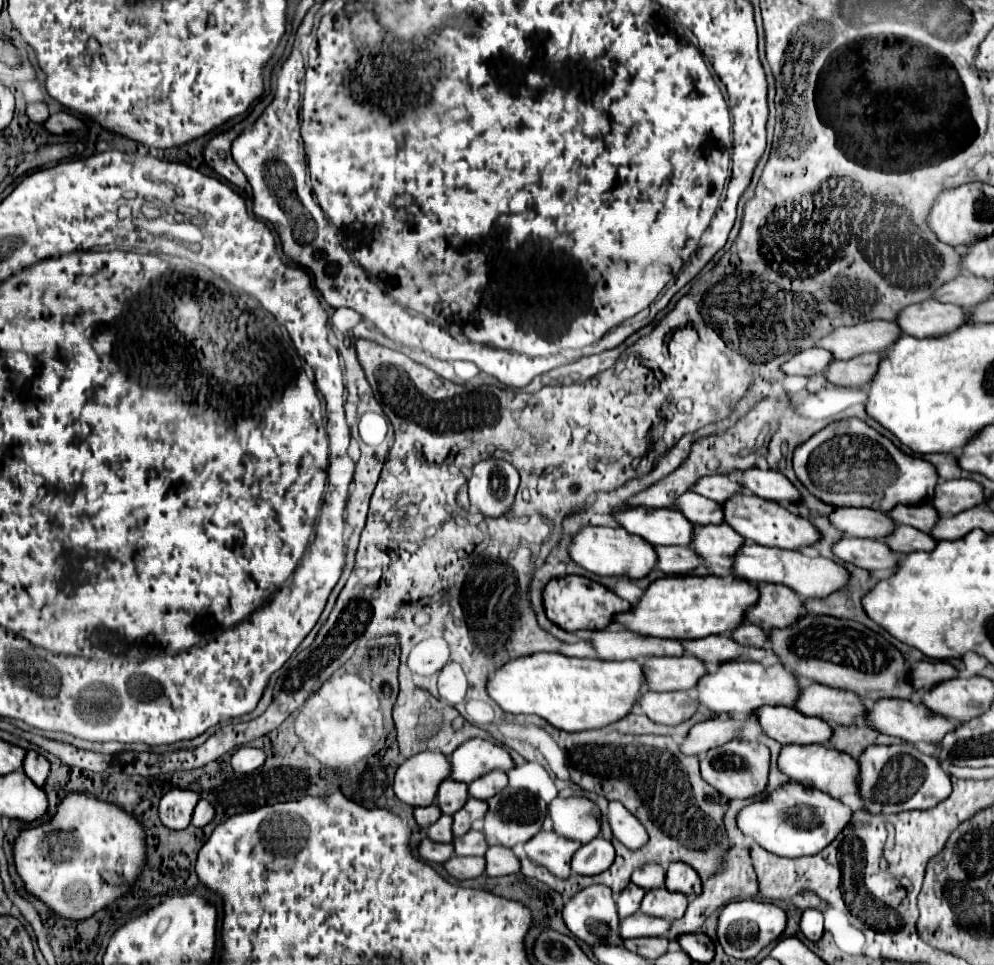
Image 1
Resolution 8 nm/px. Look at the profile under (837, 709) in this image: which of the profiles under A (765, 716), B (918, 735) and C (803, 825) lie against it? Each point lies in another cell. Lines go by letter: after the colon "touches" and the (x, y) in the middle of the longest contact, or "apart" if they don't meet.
A: touches (812, 715)
B: touches (861, 716)
C: apart

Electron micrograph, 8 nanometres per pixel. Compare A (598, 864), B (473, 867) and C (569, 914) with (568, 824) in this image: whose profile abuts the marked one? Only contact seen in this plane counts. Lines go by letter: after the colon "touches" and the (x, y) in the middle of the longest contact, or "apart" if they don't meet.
A: touches (591, 839)
B: apart
C: apart

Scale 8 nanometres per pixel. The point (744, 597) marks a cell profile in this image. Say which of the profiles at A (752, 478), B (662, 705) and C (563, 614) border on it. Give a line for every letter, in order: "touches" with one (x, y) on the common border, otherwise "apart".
A: apart
B: apart
C: touches (623, 612)

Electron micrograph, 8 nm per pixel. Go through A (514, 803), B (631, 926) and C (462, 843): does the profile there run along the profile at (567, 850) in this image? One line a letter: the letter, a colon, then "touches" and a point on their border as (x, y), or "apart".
A: touches (538, 831)
B: apart
C: apart

